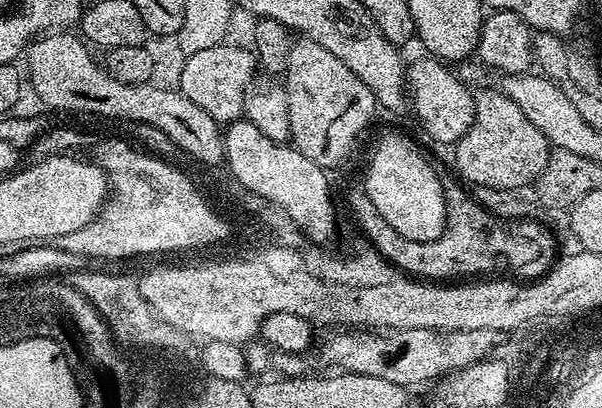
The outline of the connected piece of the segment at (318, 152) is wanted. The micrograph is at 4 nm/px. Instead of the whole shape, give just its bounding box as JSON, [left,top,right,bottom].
[284,38,376,170]

